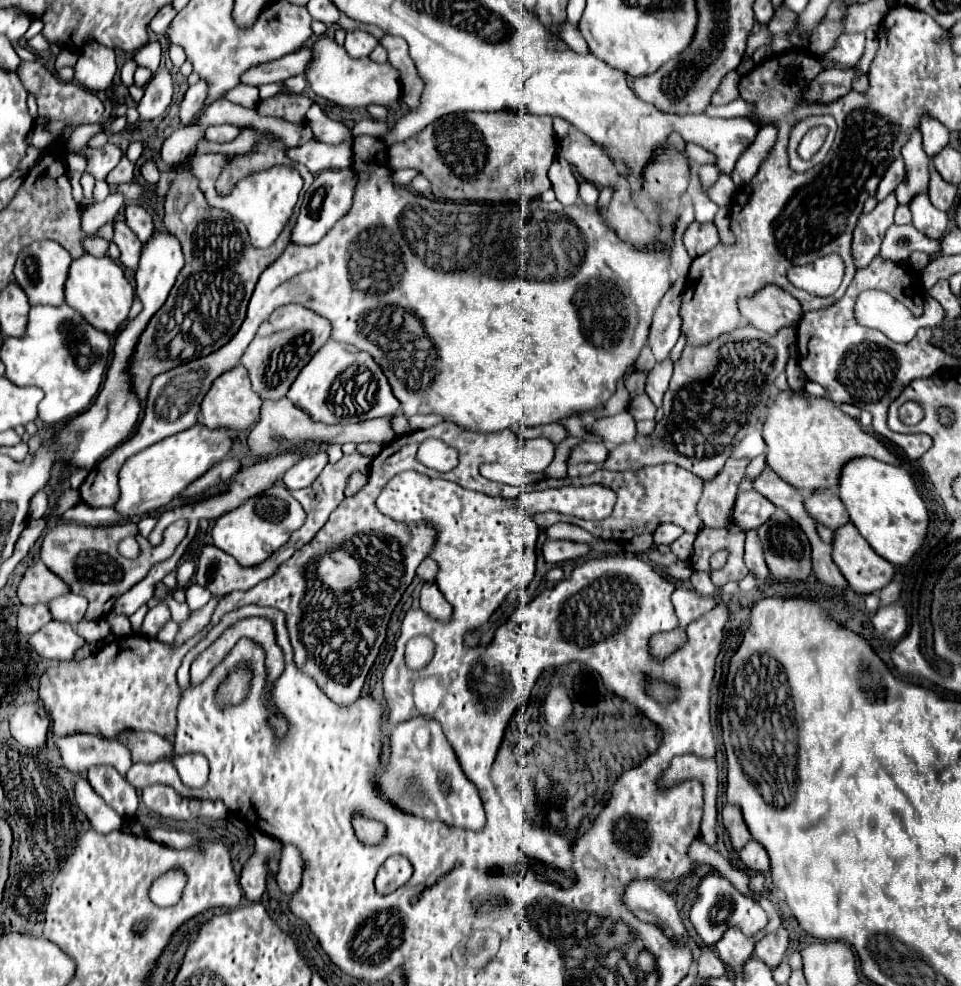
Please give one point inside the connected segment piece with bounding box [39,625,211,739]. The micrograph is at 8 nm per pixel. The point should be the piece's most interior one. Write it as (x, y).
(129, 683)

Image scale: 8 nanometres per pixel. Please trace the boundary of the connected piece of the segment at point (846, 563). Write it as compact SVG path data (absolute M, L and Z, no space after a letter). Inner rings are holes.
M847 523L845 527L841 527L839 531L835 531L835 541L833 541L833 561L839 567L841 575L845 577L845 581L849 583L849 587L857 593L857 595L869 595L869 593L877 593L881 591L887 583L891 583L893 575L895 575L895 567L885 561L883 557L879 557L871 545L861 537L861 533Z

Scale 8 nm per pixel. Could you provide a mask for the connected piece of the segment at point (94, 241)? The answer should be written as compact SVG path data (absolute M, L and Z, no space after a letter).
M88 237L83 241L83 246L87 250L87 252L95 257L105 256L108 251L109 245L110 242L98 237Z

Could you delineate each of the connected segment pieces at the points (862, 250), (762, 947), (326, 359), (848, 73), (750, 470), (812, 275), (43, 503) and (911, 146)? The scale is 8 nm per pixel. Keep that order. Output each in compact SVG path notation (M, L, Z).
M891 193L887 199L879 201L871 213L863 213L859 217L853 233L853 259L857 267L869 265L873 257L879 255L885 231L893 225L893 213L897 205L899 203L895 199L895 193Z
M779 927L773 933L767 933L755 945L755 955L761 961L765 961L771 969L775 969L781 963L781 959L785 957L785 951L787 951L787 931L783 927Z
M329 339L301 369L287 397L301 411L309 413L313 421L321 423L357 423L361 419L393 415L401 407L391 393L387 377L383 375L373 357L367 352L355 349L353 345L337 343L333 339Z
M869 27L865 31L867 35L867 43L865 43L865 53L863 53L863 59L861 63L853 65L853 67L833 67L833 69L827 69L823 71L807 89L805 93L805 99L809 103L813 101L821 101L821 103L829 103L833 99L839 99L843 97L845 93L851 91L851 85L857 77L861 75L867 75L875 55L877 55L877 49L879 49L879 43L877 43L877 27Z
M759 455L759 457L755 457L755 459L751 459L751 463L749 463L749 467L747 467L747 477L751 477L751 479L755 479L757 477L757 473L761 473L763 469L765 469L765 455Z
M831 253L815 259L813 263L791 267L787 271L787 277L795 287L803 291L811 295L827 297L839 289L843 273L845 273L845 265L841 257L837 257L837 253Z
M45 491L35 493L33 501L29 503L29 517L31 517L31 519L41 519L41 517L45 517L47 513L49 513L49 501L47 501Z
M919 129L913 131L913 135L905 143L901 155L905 159L907 177L895 189L895 193L897 193L897 199L899 199L901 205L909 205L909 201L917 193L927 193L927 189L929 189L929 157L921 149L921 133L919 133Z

